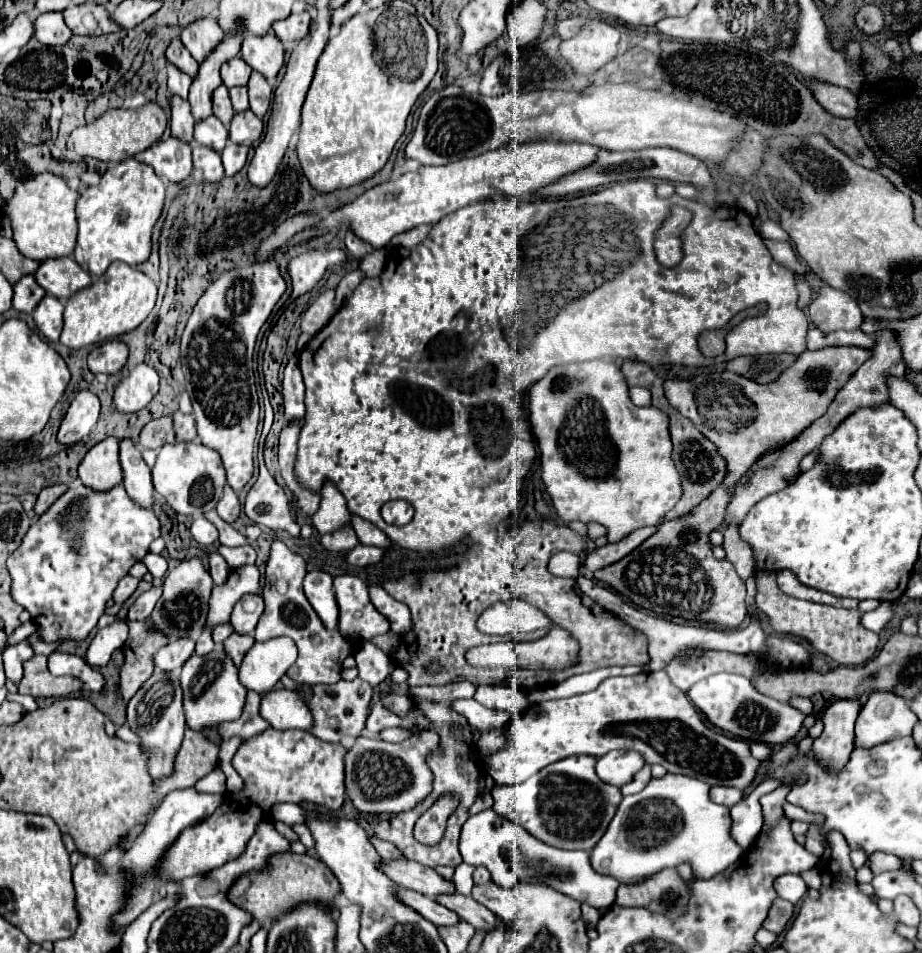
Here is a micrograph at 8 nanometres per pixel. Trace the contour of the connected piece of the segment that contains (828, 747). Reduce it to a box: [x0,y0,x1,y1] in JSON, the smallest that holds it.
[812,699,860,769]

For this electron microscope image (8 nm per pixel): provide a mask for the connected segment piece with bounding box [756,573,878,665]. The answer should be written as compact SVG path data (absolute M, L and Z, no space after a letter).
M756 573L756 577L758 577L756 579L758 583L756 605L768 617L770 627L776 633L790 633L790 635L804 637L806 641L810 641L814 649L828 655L840 665L862 665L874 657L876 647L878 647L878 635L860 625L862 613L858 609L836 609L828 605L818 605L818 603L786 597L776 587L776 573Z

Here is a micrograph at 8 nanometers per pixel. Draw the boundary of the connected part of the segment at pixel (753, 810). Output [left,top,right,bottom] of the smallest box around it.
[730,769,784,851]

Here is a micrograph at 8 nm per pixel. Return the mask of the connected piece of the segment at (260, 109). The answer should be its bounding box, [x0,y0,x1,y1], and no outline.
[248,71,272,119]

